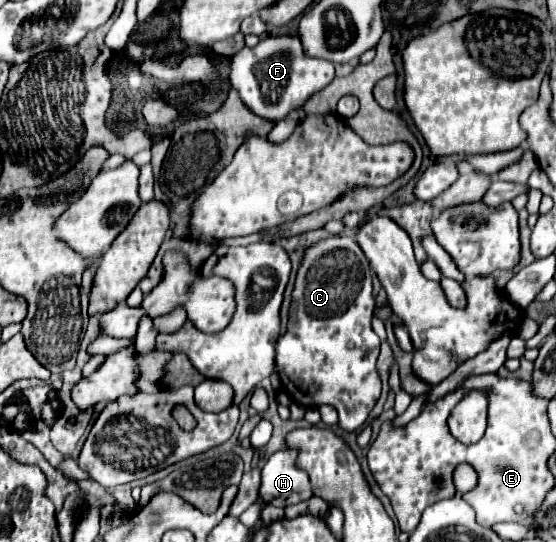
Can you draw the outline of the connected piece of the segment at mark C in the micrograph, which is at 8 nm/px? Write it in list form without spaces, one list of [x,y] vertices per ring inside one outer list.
[[[334,236],[322,242],[312,244],[300,264],[294,288],[294,300],[290,308],[288,330],[280,336],[276,344],[277,371],[284,390],[292,400],[304,408],[318,408],[328,404],[338,412],[338,426],[344,432],[356,432],[368,420],[370,410],[380,398],[382,382],[376,370],[376,360],[380,352],[380,338],[374,334],[370,320],[374,312],[374,294],[372,294],[372,272],[370,264],[360,250],[360,246],[348,236]]]

